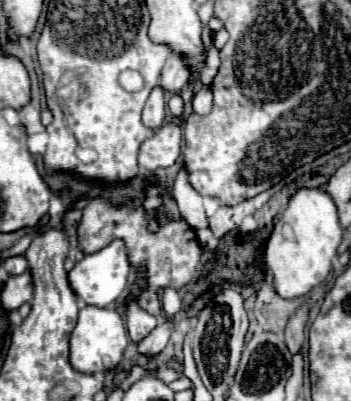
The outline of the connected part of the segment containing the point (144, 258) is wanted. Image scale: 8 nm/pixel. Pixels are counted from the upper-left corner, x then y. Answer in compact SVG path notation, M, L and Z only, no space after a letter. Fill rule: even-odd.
M94 199L84 207L84 215L78 227L78 241L80 241L80 249L88 255L94 251L100 251L102 247L106 247L106 243L110 243L110 239L120 237L126 239L126 251L128 251L128 259L134 267L138 265L146 265L146 277L148 277L148 289L138 293L132 285L132 293L126 297L126 301L130 301L132 297L138 299L140 307L146 309L150 315L160 317L162 315L162 305L160 299L156 295L158 289L164 287L174 287L180 289L184 287L188 281L194 279L196 275L196 265L202 259L202 247L196 239L194 229L190 229L182 219L178 221L160 221L160 231L158 233L148 233L146 231L146 217L144 217L144 209L134 209L130 211L126 205L112 205L104 199Z

